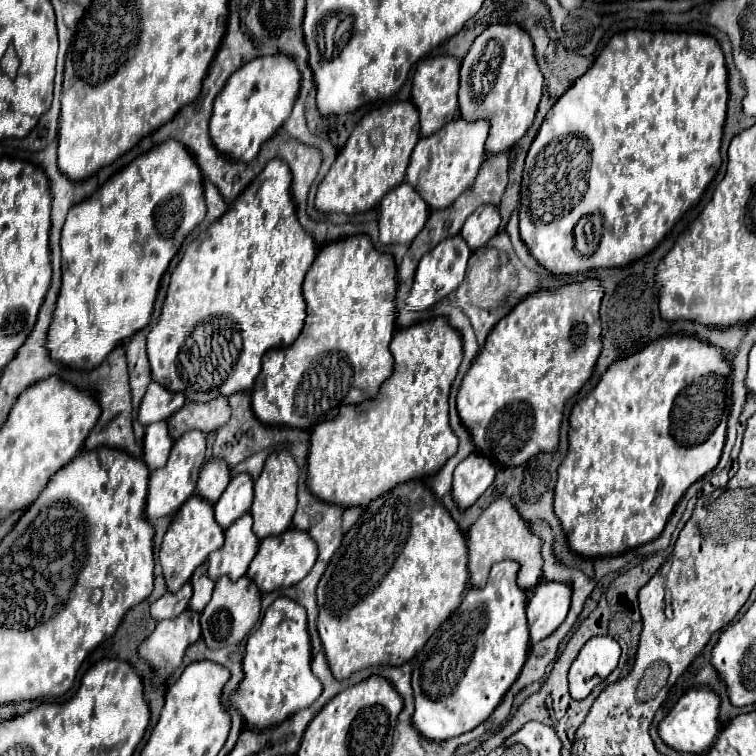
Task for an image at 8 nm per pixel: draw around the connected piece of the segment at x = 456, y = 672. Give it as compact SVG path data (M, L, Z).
M512 559L494 563L486 587L470 589L460 607L434 631L424 649L410 661L414 687L414 713L410 721L422 737L442 743L480 725L492 715L504 693L520 675L530 649L530 633L524 613L526 593L516 585L516 573L518 565Z

